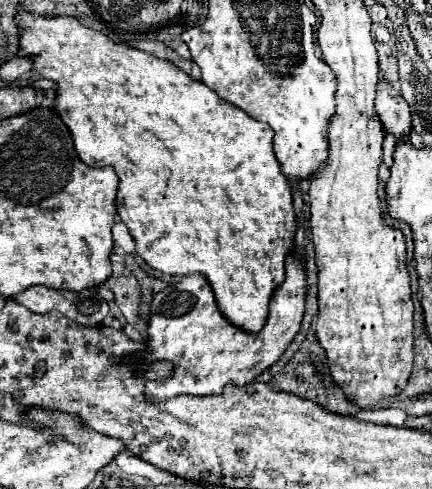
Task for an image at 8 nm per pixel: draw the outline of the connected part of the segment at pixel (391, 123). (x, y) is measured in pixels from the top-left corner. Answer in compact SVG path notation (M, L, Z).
M379 80L375 110L383 120L387 132L391 132L397 140L407 140L411 132L411 112L405 98L397 92L393 84L387 80Z

